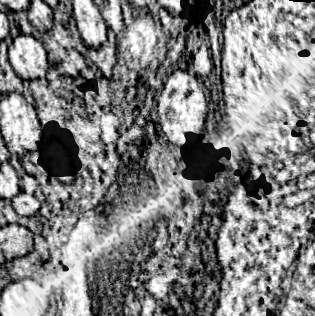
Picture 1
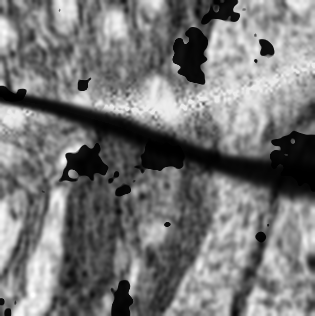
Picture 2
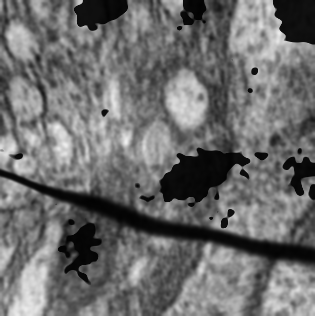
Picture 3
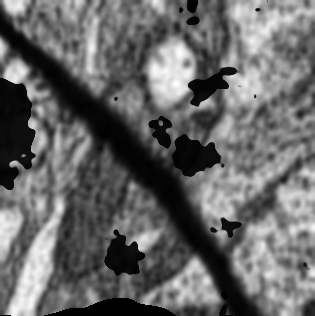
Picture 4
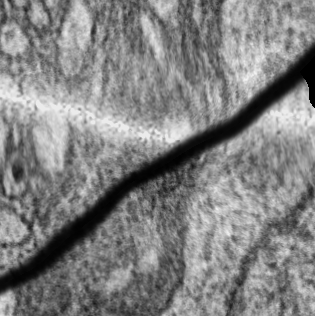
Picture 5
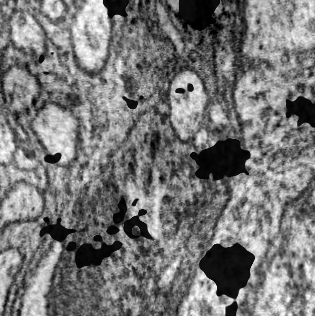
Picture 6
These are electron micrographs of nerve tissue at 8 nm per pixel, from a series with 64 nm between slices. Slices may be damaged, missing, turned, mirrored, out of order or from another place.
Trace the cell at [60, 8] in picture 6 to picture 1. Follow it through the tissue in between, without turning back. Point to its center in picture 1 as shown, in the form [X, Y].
[41, 16]

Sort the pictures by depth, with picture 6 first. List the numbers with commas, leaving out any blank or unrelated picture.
6, 5, 4, 3, 2, 1

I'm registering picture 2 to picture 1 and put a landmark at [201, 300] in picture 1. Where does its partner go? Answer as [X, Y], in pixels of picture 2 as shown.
[178, 250]

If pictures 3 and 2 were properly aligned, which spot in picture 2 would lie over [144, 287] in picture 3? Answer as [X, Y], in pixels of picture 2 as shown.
[142, 295]

